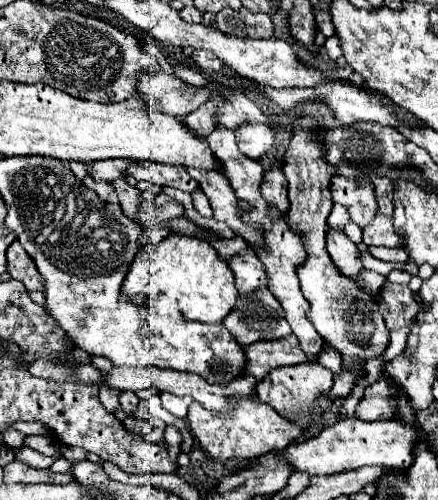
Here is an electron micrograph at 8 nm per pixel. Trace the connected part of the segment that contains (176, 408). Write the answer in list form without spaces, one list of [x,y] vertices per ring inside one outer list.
[[[159,392],[161,400],[163,400],[163,408],[169,410],[171,414],[175,414],[177,418],[183,418],[187,416],[187,410],[189,410],[189,404],[193,402],[191,398],[179,398],[179,396],[173,396],[169,392]]]

